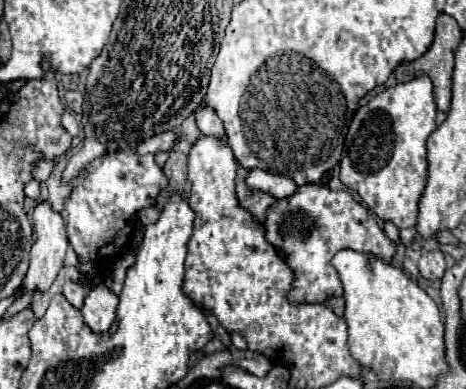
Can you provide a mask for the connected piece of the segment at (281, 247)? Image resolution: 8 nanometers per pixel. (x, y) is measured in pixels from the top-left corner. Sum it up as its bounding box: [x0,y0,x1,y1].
[266,185,396,303]

